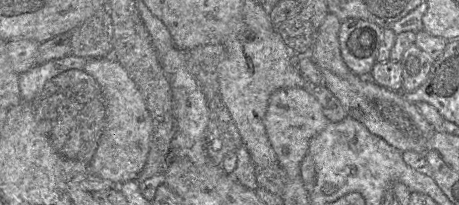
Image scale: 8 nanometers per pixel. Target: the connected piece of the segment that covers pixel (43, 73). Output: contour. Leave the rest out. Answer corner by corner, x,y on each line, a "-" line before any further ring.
68,55
42,65
35,65
21,74
19,88
23,102
30,104
49,80
70,69
83,69
89,59
91,58

